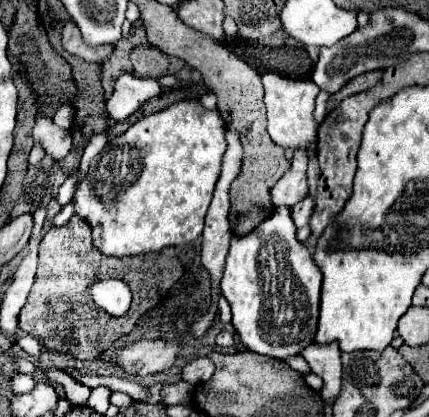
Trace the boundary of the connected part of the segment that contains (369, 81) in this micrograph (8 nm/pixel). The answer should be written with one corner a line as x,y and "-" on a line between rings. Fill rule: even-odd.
369,71
369,73
363,73
363,75
355,77
355,79
351,79
343,89
339,89
337,93
333,93
333,95
329,97
327,111
335,109
335,107
345,99
345,97
355,95
355,93
361,93
361,91
367,91
367,89
375,87
375,85
379,83
379,79
381,79
381,77
383,77
383,71

